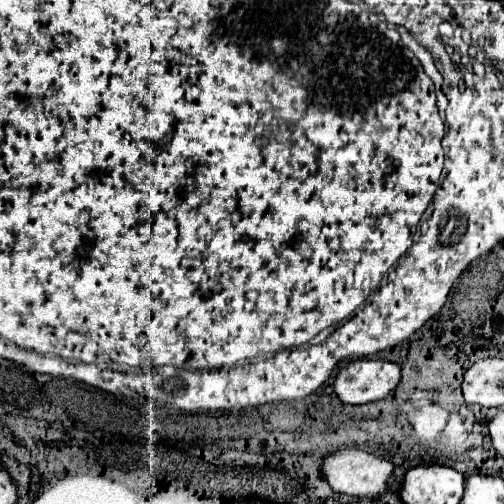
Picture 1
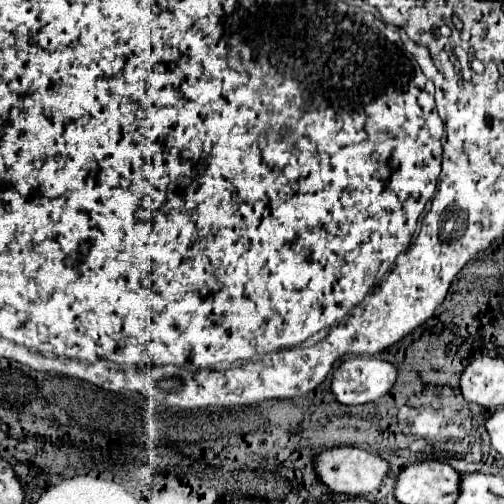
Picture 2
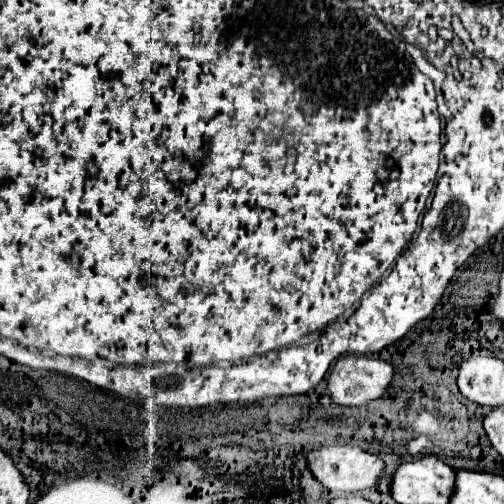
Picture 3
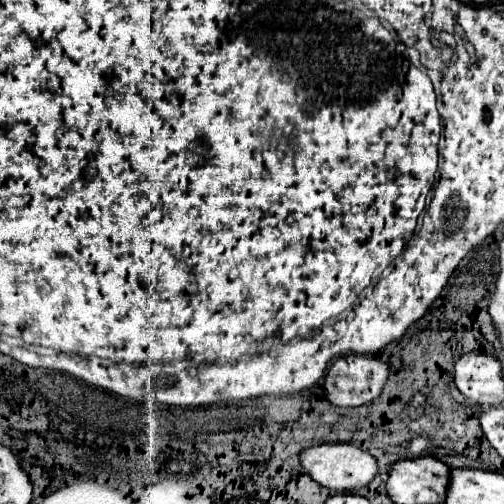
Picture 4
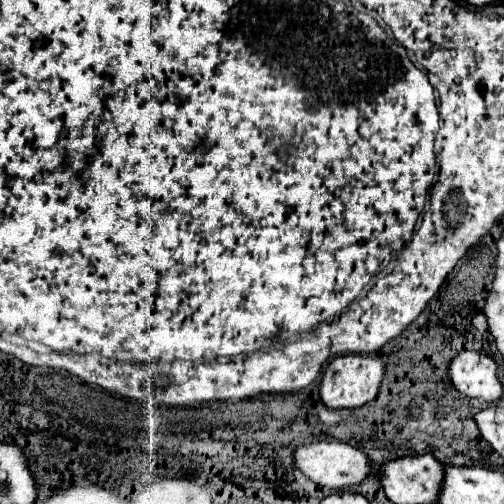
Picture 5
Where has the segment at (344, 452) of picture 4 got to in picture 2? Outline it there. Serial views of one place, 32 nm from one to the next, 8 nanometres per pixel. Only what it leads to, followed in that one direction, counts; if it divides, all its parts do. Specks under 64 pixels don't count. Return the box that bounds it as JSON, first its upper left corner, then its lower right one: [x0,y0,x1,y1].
[314,446,388,496]

